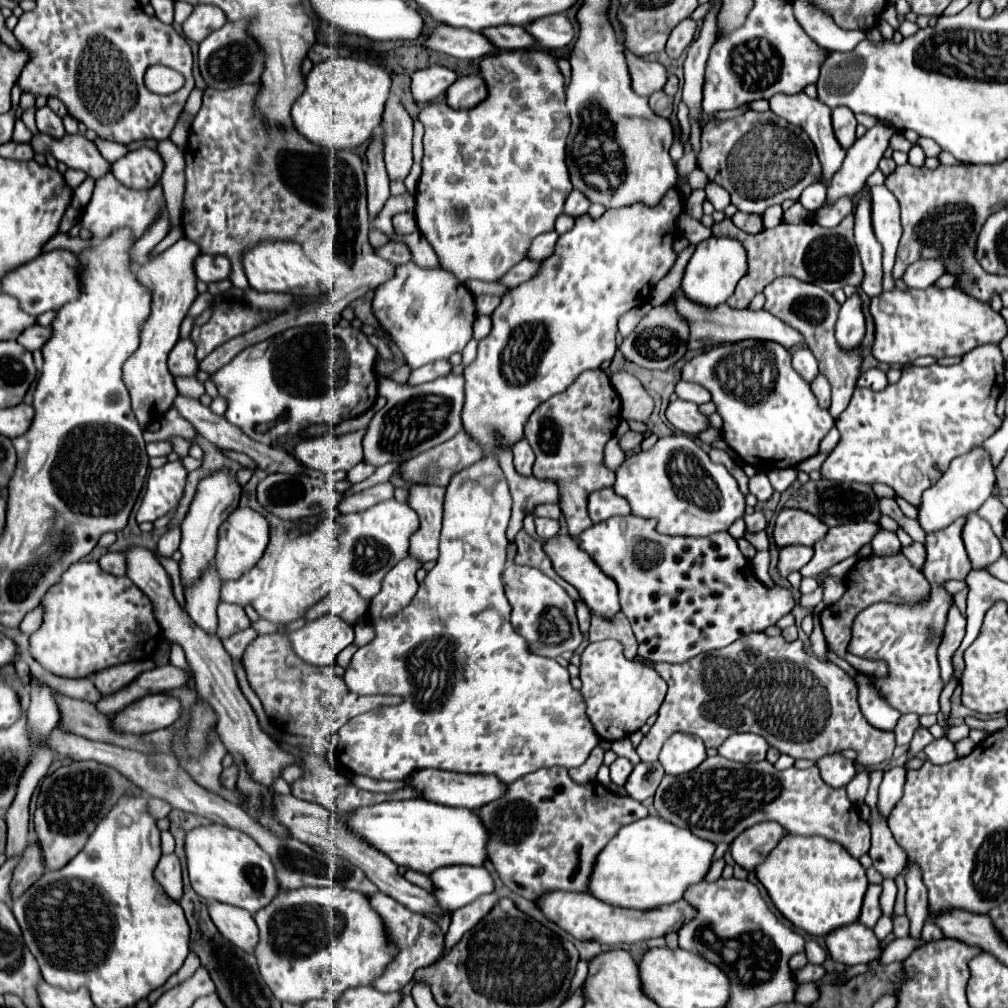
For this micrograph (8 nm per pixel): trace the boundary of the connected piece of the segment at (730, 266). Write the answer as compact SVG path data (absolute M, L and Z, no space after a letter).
M712 236L712 238L708 238L696 246L696 252L692 254L688 268L684 272L682 288L686 292L686 298L714 308L714 306L726 302L728 296L732 296L738 280L746 272L748 272L748 258L746 258L744 246L734 238Z

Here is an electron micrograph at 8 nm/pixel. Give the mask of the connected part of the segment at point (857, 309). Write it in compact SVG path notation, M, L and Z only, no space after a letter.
M856 292L842 304L840 318L836 324L836 340L844 350L854 350L860 346L864 332L866 332L866 318L862 312L862 298Z

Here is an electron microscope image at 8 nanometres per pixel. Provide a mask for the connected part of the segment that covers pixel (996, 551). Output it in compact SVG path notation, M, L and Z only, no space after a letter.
M972 512L968 516L962 538L964 538L964 546L966 546L968 558L974 568L992 564L1002 556L1000 540L992 532L990 524L986 520L982 520L976 512Z

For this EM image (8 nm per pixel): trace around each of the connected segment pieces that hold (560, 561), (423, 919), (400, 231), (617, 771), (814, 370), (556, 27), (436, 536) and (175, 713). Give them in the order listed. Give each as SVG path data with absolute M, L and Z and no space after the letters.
M554 536L554 538L544 542L544 552L548 554L556 574L560 578L564 578L568 584L572 584L580 592L580 596L584 598L586 606L592 612L596 612L596 616L610 618L616 612L620 612L616 584L612 582L612 578L604 576L604 572L594 564L594 560L580 548L580 540L578 538L572 538L572 536Z
M382 892L370 896L370 904L376 912L380 912L392 940L400 944L400 954L386 966L384 974L374 982L376 988L382 992L392 992L392 990L402 990L414 976L418 968L430 966L436 958L442 956L444 952L444 932L438 926L438 922L432 916L416 916L416 912L408 912L400 902L392 900L390 896L384 896Z
M400 212L392 218L392 224L394 224L394 232L398 236L406 236L406 234L412 234L416 232L416 220L414 220L414 214L410 212Z
M616 758L616 760L610 764L610 780L612 780L612 784L624 786L626 780L628 780L628 776L630 776L630 772L632 772L632 768L634 768L634 766L630 764L628 758Z
M806 346L800 348L800 350L796 350L796 352L792 354L792 366L794 366L794 370L800 372L802 378L808 380L808 382L812 382L812 380L816 378L816 374L818 374L818 362L816 362L816 358L812 356L810 348L806 348Z
M564 14L544 16L544 20L528 24L526 32L532 32L532 36L536 36L536 46L546 50L564 48L574 40L574 24Z
M396 472L392 474L390 482L398 486L410 488L410 506L416 510L420 518L420 528L410 540L410 554L420 564L438 558L438 544L440 544L440 528L442 528L442 502L446 488L440 486L418 486L404 482Z
M150 694L112 716L112 726L120 732L148 734L170 726L180 716L180 702L168 694Z

